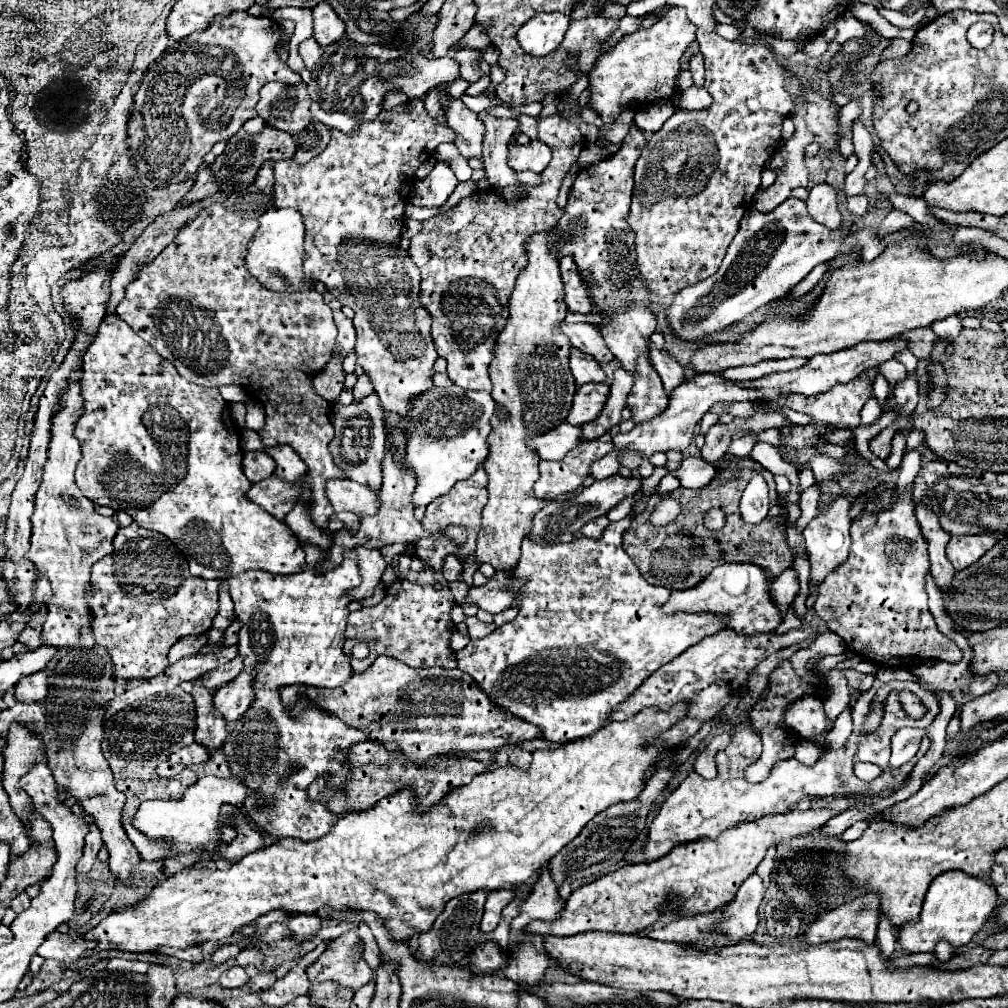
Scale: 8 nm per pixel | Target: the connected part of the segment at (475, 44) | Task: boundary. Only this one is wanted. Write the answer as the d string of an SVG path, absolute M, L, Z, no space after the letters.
M478 22L472 26L472 30L468 30L468 34L458 42L454 44L452 50L458 50L460 46L468 46L468 48L480 48L480 50L486 50L490 46L490 38L486 34L486 26L478 26Z

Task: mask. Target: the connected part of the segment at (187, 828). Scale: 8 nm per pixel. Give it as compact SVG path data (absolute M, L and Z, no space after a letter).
M202 776L194 786L190 786L184 792L184 796L180 800L146 800L146 802L142 802L138 812L134 814L132 826L150 840L170 842L172 850L170 850L168 858L178 858L180 854L196 852L200 848L210 852L210 850L216 850L222 842L232 842L236 838L234 826L228 826L228 824L220 822L220 818L218 818L220 808L224 804L230 804L230 806L236 806L238 810L244 810L244 814L248 816L248 812L244 808L244 802L250 796L254 796L258 810L270 806L270 802L262 798L262 794L250 790L236 776L230 776L230 778Z

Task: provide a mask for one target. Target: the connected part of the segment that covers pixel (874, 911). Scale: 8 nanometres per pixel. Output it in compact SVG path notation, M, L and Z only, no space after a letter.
M866 894L864 898L856 898L820 914L804 932L804 942L818 946L836 942L838 938L858 938L872 944L876 938L878 916L878 898Z

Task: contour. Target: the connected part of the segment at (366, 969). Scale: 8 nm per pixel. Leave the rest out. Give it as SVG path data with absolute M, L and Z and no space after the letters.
M354 930L344 932L330 942L330 948L306 968L310 986L320 982L336 982L340 988L358 990L374 976L374 970L362 958L362 942Z

